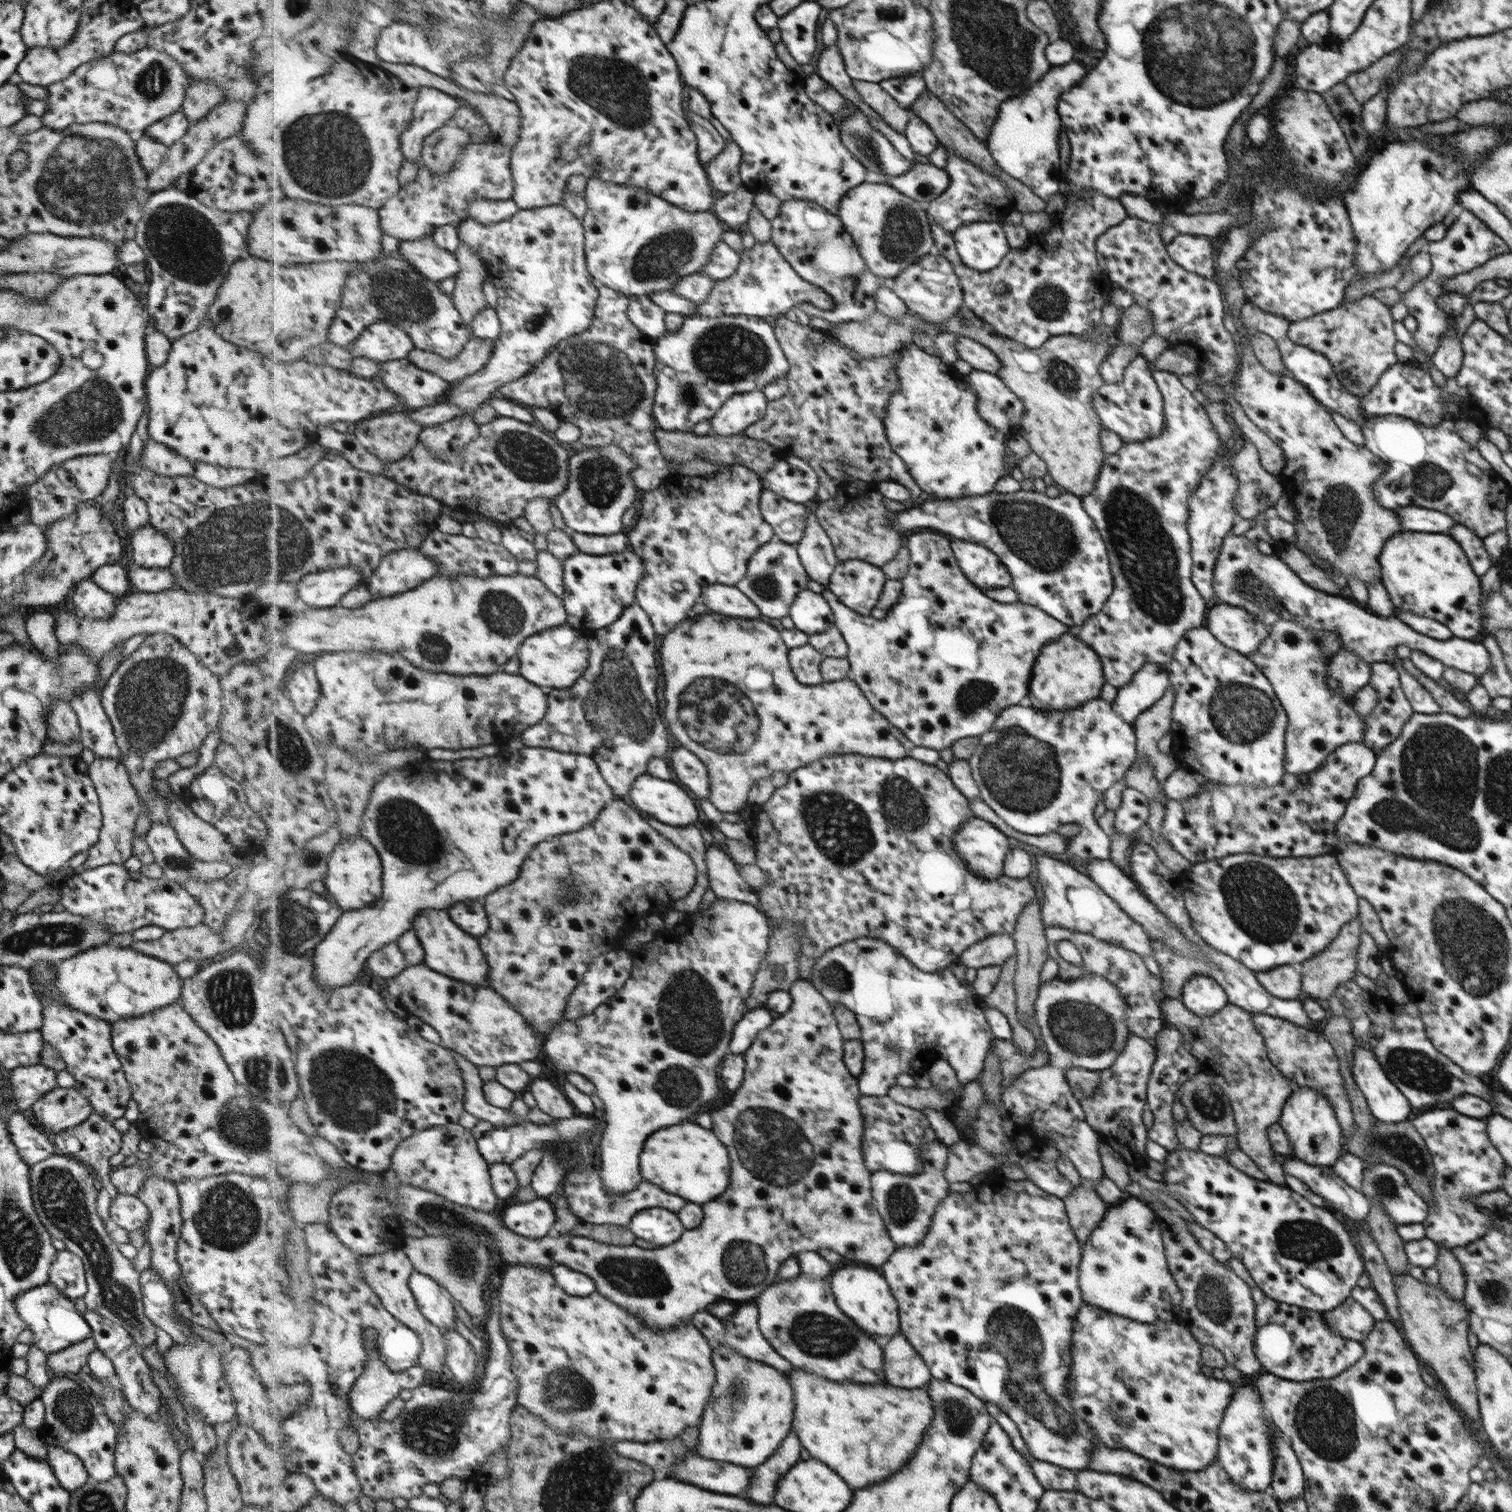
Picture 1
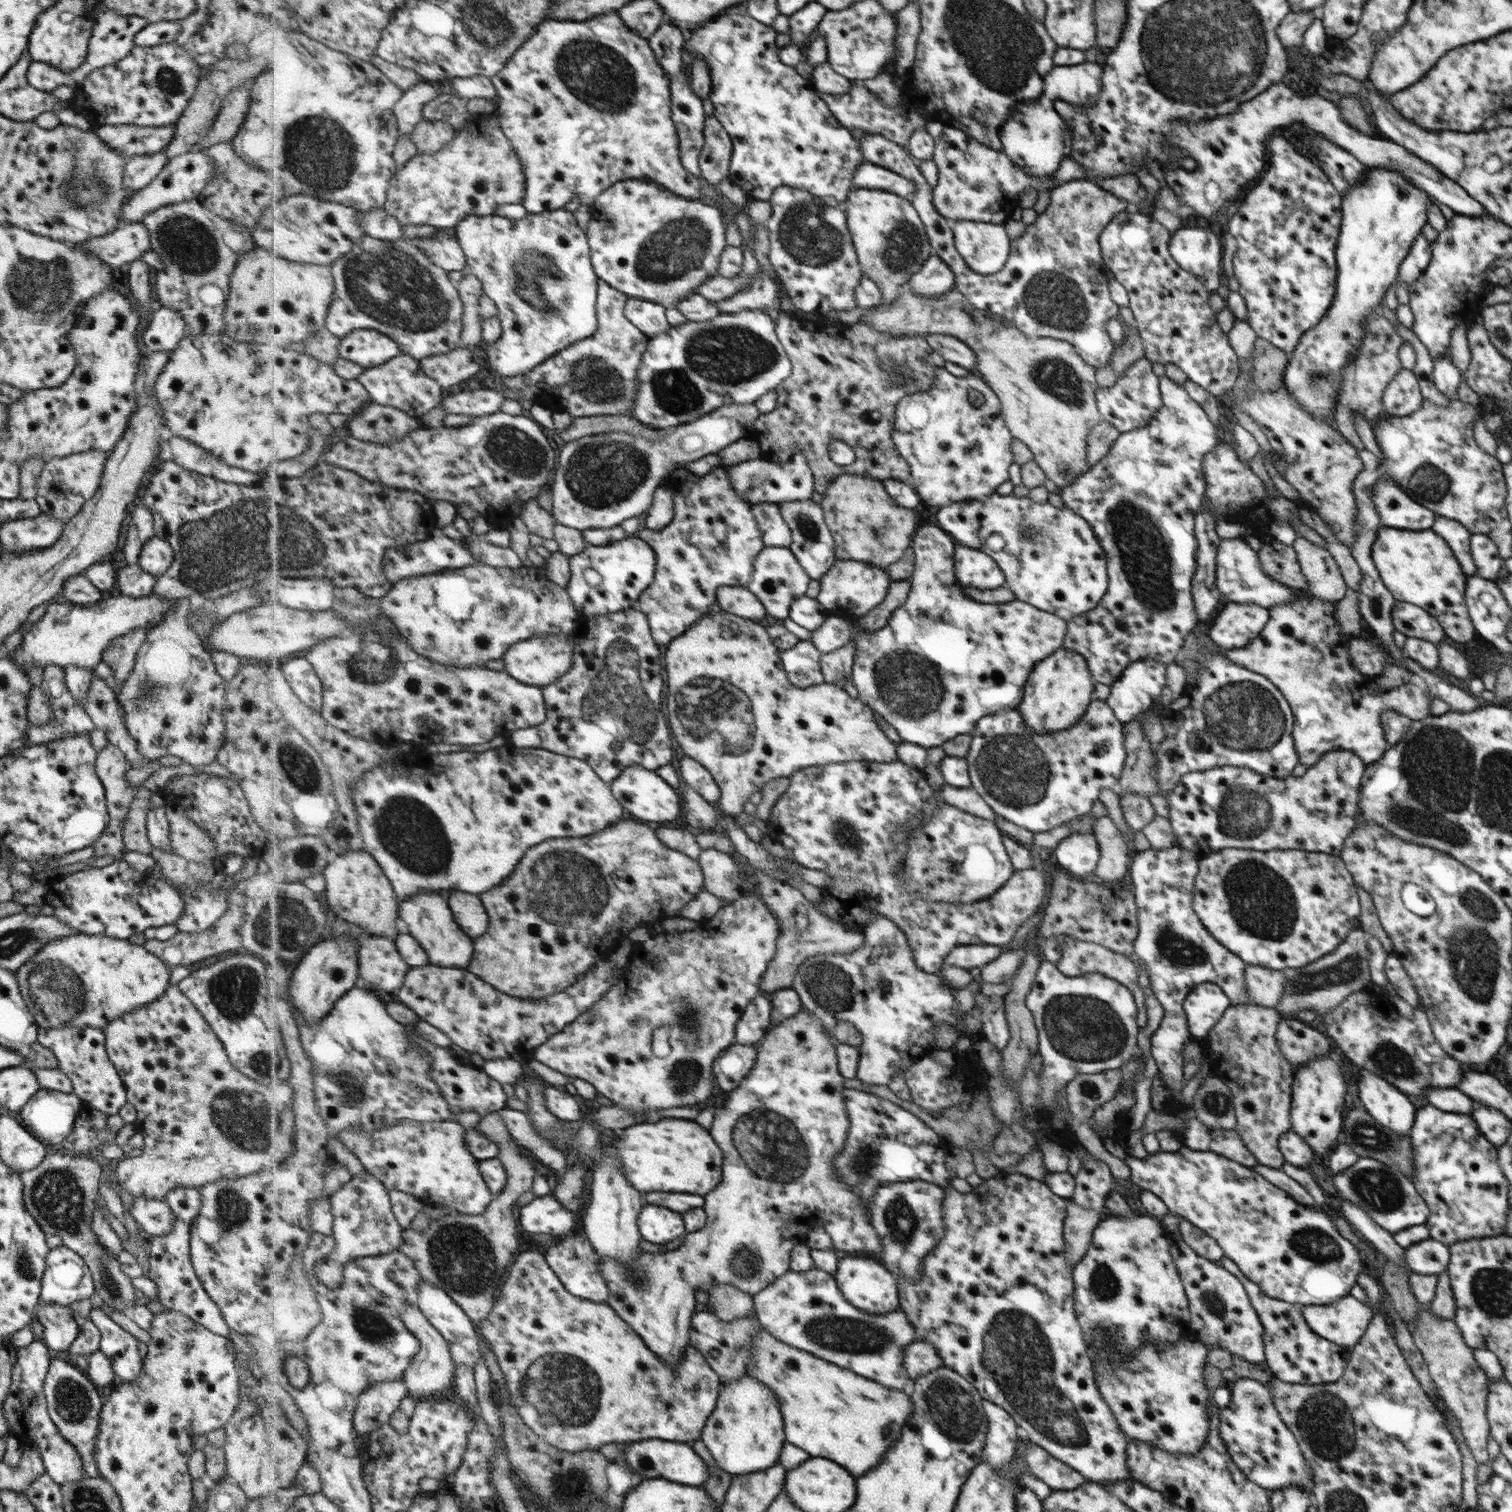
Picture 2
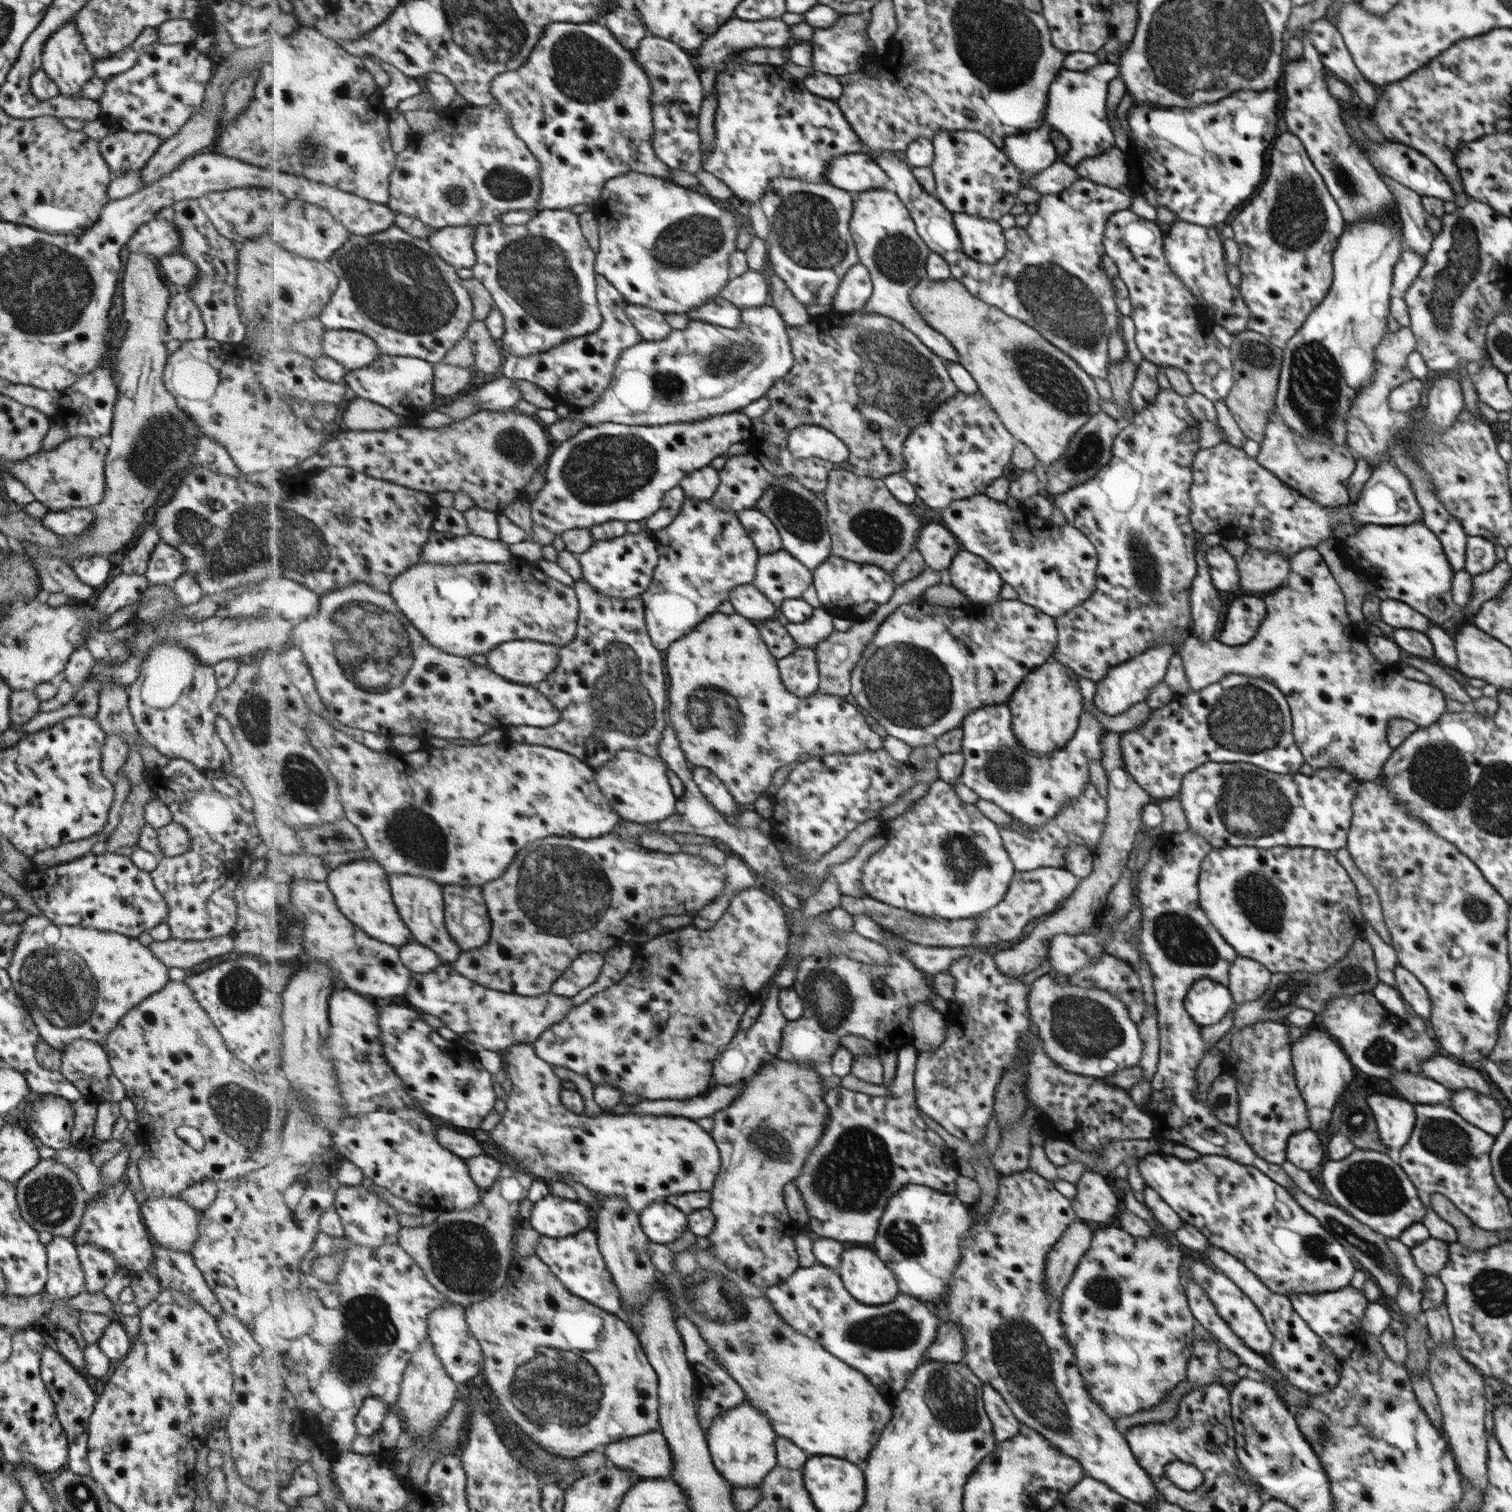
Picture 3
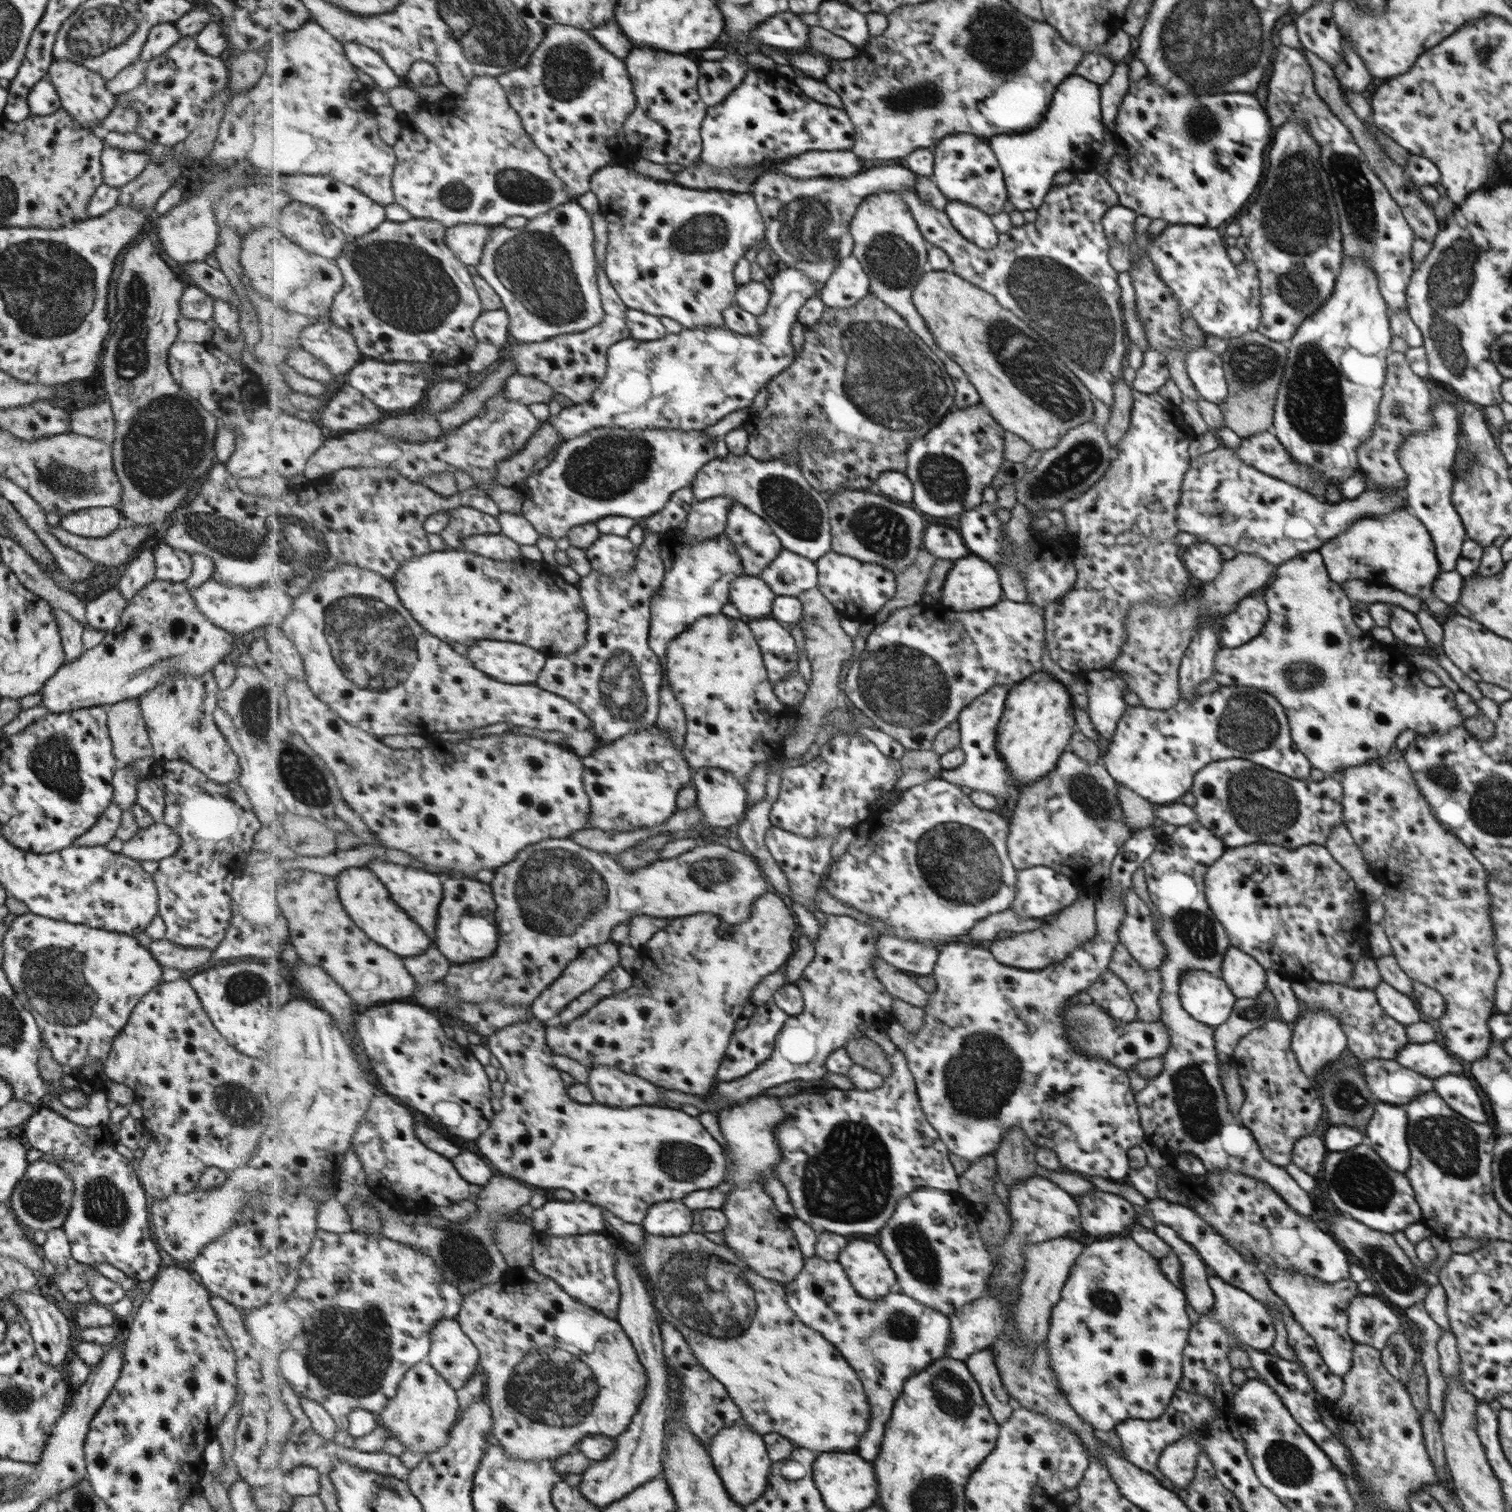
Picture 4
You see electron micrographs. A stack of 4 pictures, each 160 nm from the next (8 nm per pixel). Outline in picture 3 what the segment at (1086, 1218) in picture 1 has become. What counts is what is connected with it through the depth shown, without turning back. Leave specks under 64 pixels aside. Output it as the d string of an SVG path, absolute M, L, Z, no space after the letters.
M1076 1218L1069 1224L1068 1228L1058 1239L1058 1242L1051 1248L1049 1255L1046 1256L1046 1268L1044 1269L1046 1278L1045 1284L1054 1299L1060 1298L1069 1279L1075 1274L1077 1264L1086 1254L1085 1248L1090 1247L1089 1242L1092 1242L1092 1238L1091 1230L1089 1230L1087 1222L1083 1222L1081 1219Z

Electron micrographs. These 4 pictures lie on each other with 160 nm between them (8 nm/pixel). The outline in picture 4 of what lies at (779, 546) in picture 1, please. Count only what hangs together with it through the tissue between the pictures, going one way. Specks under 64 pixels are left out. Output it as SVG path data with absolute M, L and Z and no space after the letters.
M785 549L773 563L765 568L760 578L773 588L773 592L777 596L795 596L798 598L803 592L818 587L818 566L811 559Z

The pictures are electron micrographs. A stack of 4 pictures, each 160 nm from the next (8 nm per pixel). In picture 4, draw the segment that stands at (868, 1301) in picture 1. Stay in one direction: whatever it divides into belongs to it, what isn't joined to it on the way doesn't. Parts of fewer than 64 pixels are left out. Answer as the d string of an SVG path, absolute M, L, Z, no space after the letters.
M856 1237L851 1239L843 1249L838 1261L844 1266L844 1270L848 1273L857 1292L867 1300L879 1300L898 1288L898 1278L893 1271L891 1261L880 1245L875 1242Z

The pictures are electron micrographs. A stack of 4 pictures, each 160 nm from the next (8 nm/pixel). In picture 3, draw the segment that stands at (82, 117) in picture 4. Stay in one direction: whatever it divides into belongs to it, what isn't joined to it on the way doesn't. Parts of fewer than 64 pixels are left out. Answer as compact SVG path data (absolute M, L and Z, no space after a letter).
M73 18L67 19L55 33L47 37L43 50L41 50L41 69L45 75L58 88L58 94L65 95L72 99L83 99L80 88L89 80L95 77L93 73L94 60L81 44L81 37L75 32L76 26Z

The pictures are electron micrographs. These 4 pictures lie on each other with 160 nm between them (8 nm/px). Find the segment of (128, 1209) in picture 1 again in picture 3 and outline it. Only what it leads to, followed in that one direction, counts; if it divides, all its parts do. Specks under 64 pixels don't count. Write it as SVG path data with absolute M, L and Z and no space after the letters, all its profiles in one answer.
M175 1196L147 1197L143 1204L138 1206L138 1209L143 1226L154 1245L159 1244L174 1251L191 1252L202 1210L191 1208L185 1200Z

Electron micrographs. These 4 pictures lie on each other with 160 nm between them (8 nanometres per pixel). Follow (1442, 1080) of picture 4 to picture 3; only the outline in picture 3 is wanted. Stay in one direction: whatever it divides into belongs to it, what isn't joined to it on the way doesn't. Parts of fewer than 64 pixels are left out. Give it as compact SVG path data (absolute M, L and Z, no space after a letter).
M1463 1088L1450 1096L1450 1106L1469 1124L1476 1125L1491 1137L1495 1138L1502 1132L1503 1112L1491 1097Z

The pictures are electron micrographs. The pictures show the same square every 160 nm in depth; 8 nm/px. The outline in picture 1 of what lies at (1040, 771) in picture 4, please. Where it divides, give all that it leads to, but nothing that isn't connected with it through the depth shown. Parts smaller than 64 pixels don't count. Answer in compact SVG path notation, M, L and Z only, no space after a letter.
M1072 630L1045 645L1041 660L1037 660L1037 672L1032 672L1032 675L1033 692L1029 692L1027 706L1044 711L1064 711L1080 707L1089 698L1098 698L1099 690L1104 686L1100 658Z

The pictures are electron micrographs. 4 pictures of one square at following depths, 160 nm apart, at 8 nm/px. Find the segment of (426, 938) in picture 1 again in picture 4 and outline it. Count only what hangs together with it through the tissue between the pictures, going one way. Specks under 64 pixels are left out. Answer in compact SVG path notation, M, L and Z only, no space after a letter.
M376 858L373 862L369 862L368 866L384 883L388 886L389 892L392 893L393 900L404 911L422 926L427 936L433 940L433 944L437 944L438 934L436 933L438 918L440 918L440 904L444 902L444 881L435 872L431 872L425 868L417 868L417 866L405 866L391 862L390 860L381 860Z

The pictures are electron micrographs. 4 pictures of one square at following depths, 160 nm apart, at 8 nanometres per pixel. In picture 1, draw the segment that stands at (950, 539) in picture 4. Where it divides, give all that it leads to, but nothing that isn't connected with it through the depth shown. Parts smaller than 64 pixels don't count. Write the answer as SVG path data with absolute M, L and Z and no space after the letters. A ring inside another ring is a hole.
M918 530L908 535L906 546L911 552L909 574L903 580L903 595L887 618L879 620L872 614L859 614L839 601L828 589L822 596L832 606L836 626L848 642L850 652L847 661L851 664L849 678L857 681L872 705L912 743L917 747L940 751L951 747L956 740L968 736L978 738L992 730L1004 708L1019 705L1022 698L1026 698L1032 666L1041 647L1072 629L1061 624L1056 617L1019 600L1001 604L985 596L983 590L961 574L951 554L949 540L943 538L943 534L939 536ZM947 632L951 632L951 638L945 636ZM953 632L957 632L957 638L953 638ZM953 640L959 640L959 644L953 644Z

